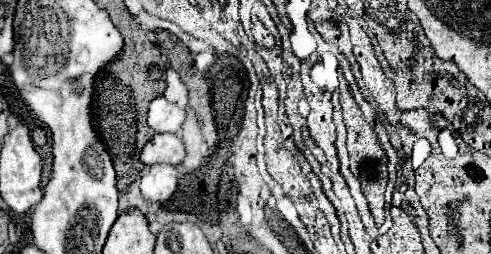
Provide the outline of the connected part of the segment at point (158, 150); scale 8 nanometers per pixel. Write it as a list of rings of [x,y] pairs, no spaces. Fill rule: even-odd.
[[[155,134],[141,152],[141,162],[151,164],[181,164],[185,158],[185,146],[177,134]]]

